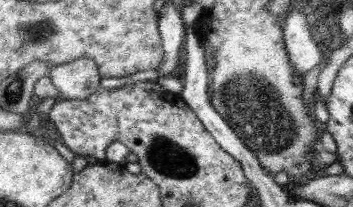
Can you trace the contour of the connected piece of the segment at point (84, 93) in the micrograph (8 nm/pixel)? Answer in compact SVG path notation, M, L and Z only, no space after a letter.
M77 58L59 66L51 66L48 73L59 91L59 98L86 99L100 87L101 76L91 58Z

